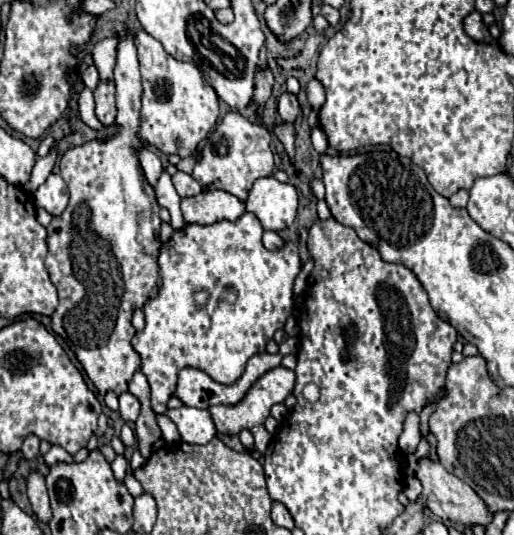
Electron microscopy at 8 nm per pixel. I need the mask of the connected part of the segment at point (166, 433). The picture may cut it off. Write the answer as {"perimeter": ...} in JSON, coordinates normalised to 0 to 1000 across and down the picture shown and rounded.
{"perimeter":[[[307,776],[307,794],[311,794],[311,802],[315,802],[315,817],[319,817],[327,828],[350,824],[350,813],[339,809],[339,791],[335,791],[323,776]]]}

